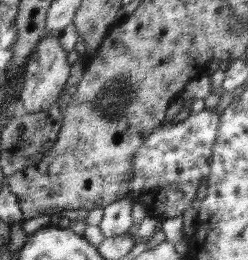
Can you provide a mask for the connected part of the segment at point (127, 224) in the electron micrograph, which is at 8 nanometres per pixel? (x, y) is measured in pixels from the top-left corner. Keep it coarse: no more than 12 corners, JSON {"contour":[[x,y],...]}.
{"contour":[[125,195],[104,207],[105,239],[128,233],[132,204]]}

